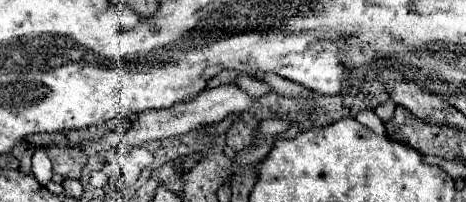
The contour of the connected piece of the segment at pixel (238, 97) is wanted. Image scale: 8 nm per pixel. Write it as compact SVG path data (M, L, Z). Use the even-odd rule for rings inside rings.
M219 85L215 89L205 89L193 101L177 103L177 105L173 105L169 109L145 111L145 113L137 115L137 123L129 131L117 133L117 147L141 145L141 143L147 143L147 141L155 141L155 139L165 139L165 137L175 137L175 135L187 133L187 131L191 131L191 129L195 129L199 125L219 123L231 113L243 113L243 111L251 109L253 103L255 103L255 99L251 95L247 95L243 89L239 89L237 85Z

